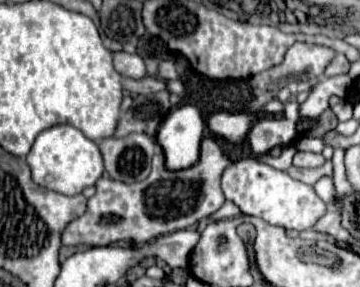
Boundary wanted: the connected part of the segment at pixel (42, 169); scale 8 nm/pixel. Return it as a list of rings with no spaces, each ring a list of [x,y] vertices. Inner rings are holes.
[[[55,125],[39,133],[31,151],[27,153],[27,165],[37,185],[61,195],[77,195],[85,187],[95,185],[95,181],[103,175],[103,157],[97,143],[87,139],[73,125]]]

